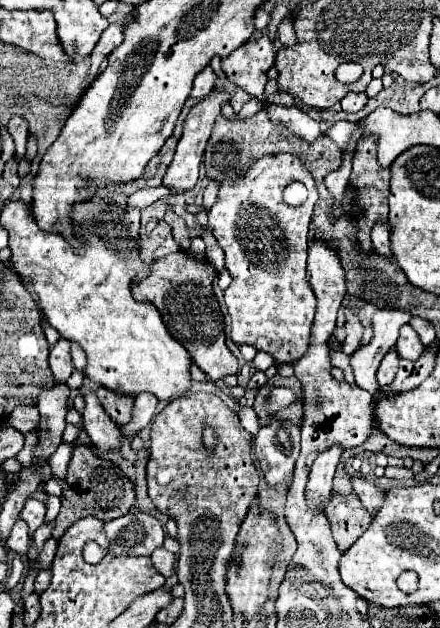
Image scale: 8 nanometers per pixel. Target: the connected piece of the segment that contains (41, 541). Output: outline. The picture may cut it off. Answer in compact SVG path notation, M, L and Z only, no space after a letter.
M52 521L50 523L44 523L42 527L36 529L36 533L34 533L34 545L36 549L40 549L45 545L48 537L52 535L52 529L54 529L54 523Z

